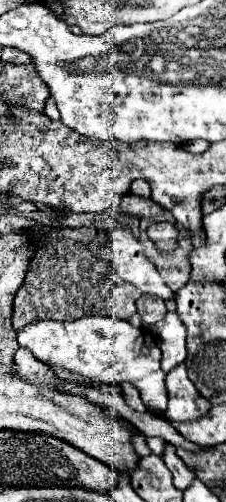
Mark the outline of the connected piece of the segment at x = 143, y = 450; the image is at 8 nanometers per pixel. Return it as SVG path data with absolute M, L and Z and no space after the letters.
M137 431L137 435L133 435L133 449L137 451L137 455L139 457L145 457L145 455L149 455L151 451L149 451L149 445L145 443L145 435L141 433L141 431Z

